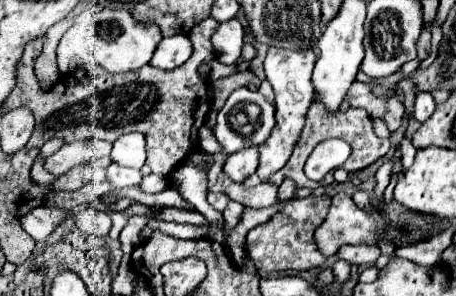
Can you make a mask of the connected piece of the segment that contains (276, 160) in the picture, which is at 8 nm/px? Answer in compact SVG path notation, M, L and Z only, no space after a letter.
M270 47L268 57L264 61L264 73L266 79L270 81L274 89L274 105L276 105L276 125L272 129L272 135L258 147L260 153L260 165L258 165L258 177L266 181L272 173L282 169L286 161L292 155L292 149L296 141L300 139L302 127L304 127L304 117L308 113L308 107L314 101L314 87L310 81L312 67L316 63L316 53L312 49L300 49L300 51L288 51L288 49L276 49Z

